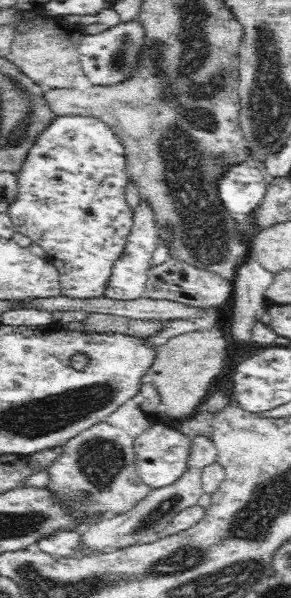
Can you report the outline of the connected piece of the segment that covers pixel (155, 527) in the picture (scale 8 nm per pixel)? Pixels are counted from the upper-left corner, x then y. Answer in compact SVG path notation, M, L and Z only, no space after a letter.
M197 436L191 439L192 449L189 460L191 469L188 470L187 474L167 488L153 489L153 492L148 497L145 497L143 501L137 502L128 513L101 518L95 523L91 523L90 529L80 535L79 539L81 539L81 542L77 544L78 557L125 549L141 543L149 543L167 528L169 521L178 512L198 504L199 498L204 493L204 490L201 488L201 472L203 472L203 468L207 464L213 464L216 461L216 450L213 446L213 441L209 441L207 437Z

